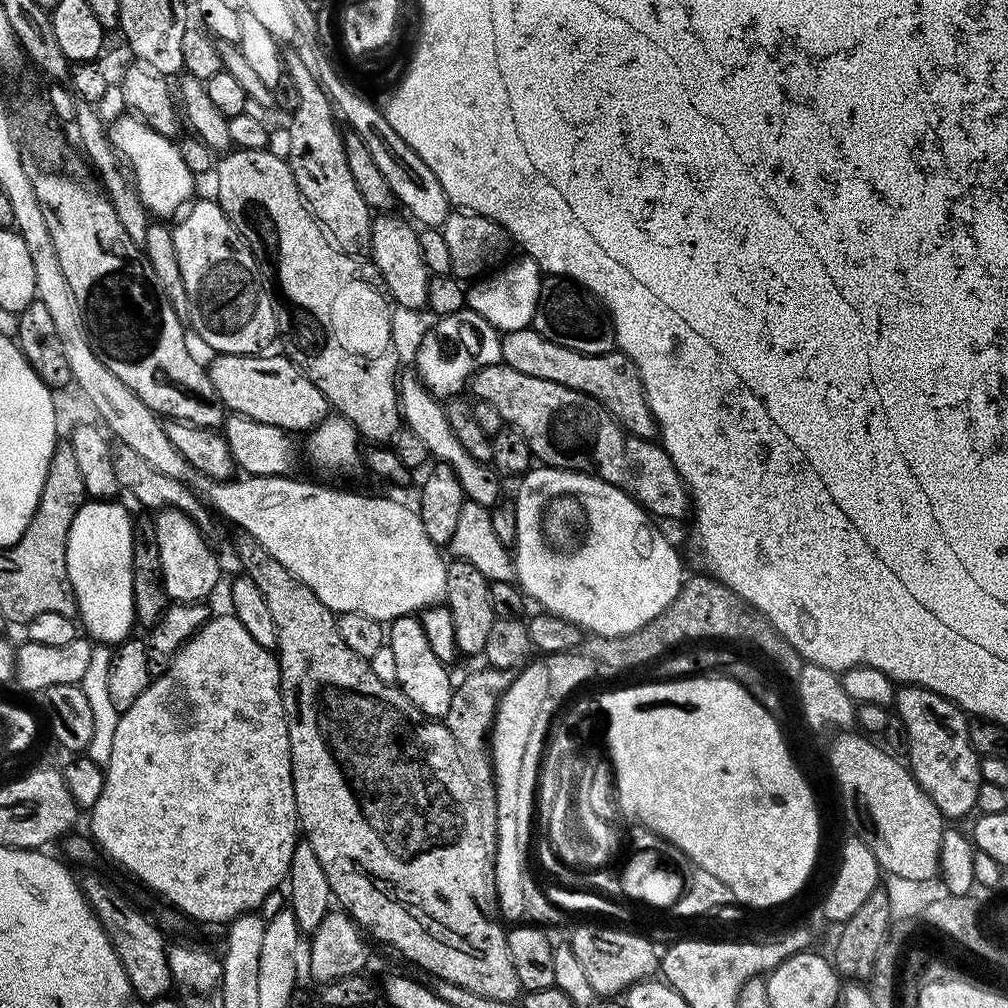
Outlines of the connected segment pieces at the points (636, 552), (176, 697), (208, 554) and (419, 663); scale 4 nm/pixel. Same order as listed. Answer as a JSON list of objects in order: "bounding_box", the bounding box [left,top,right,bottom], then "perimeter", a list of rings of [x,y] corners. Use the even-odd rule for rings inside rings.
[{"bounding_box":[514,466,682,636],"perimeter":[[[536,466],[524,473],[519,481],[520,489],[516,492],[514,503],[517,514],[517,536],[514,545],[514,561],[516,565],[516,579],[518,587],[525,597],[537,600],[541,604],[545,613],[551,613],[554,616],[576,624],[585,633],[597,636],[629,636],[636,632],[642,626],[646,626],[674,598],[680,593],[682,575],[680,576],[680,556],[676,553],[676,548],[651,524],[649,513],[645,512],[627,492],[621,488],[616,488],[612,484],[607,484],[597,476],[590,476],[586,472],[567,472],[564,468],[550,468],[547,466]]]},{"bounding_box":[90,614,298,925],"perimeter":[[[231,614],[213,615],[178,650],[159,678],[142,690],[130,710],[120,713],[118,727],[114,730],[114,746],[104,768],[104,785],[98,802],[90,810],[92,816],[91,839],[97,849],[104,852],[120,868],[125,868],[136,880],[141,880],[152,892],[157,892],[168,904],[173,904],[184,916],[201,920],[204,924],[227,925],[245,912],[259,909],[266,894],[277,891],[285,883],[290,870],[290,858],[298,843],[296,799],[292,781],[292,759],[288,719],[284,716],[284,703],[280,697],[280,662],[269,649],[258,646],[247,632],[246,626]]]},{"bounding_box":[154,509,220,602],"perimeter":[[[161,509],[154,516],[158,534],[158,551],[162,554],[162,578],[169,601],[204,602],[220,580],[220,560],[204,540],[198,526],[180,510]]]},{"bounding_box":[386,615,454,721],"perimeter":[[[415,615],[397,616],[386,628],[386,644],[394,650],[394,659],[398,669],[396,684],[418,706],[425,716],[443,721],[450,710],[450,700],[454,689],[454,679],[449,665],[443,664],[434,650],[430,650],[430,642],[426,642],[426,630],[422,630],[419,619]]]}]

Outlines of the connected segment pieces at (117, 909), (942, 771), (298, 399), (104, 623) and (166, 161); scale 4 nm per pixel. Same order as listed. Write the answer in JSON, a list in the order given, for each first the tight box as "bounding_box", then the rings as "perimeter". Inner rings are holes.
[{"bounding_box":[78,870,173,1001],"perimeter":[[[92,870],[85,872],[88,873],[84,877],[81,875],[78,883],[106,938],[110,938],[110,946],[114,946],[122,962],[122,970],[126,970],[126,978],[130,978],[130,986],[141,1001],[165,999],[173,983],[163,934],[118,889],[111,888],[102,877],[95,876]]]},{"bounding_box":[894,684,982,822],"perimeter":[[[917,684],[897,687],[894,712],[905,723],[909,735],[906,764],[918,786],[949,821],[960,822],[956,820],[971,817],[977,811],[982,760],[970,742],[969,717],[953,700]]]},{"bounding_box":[206,354,330,434],"perimeter":[[[283,354],[268,355],[217,355],[206,371],[220,403],[229,413],[254,418],[254,422],[278,426],[289,434],[307,433],[330,415],[329,402],[294,361]]]},{"bounding_box":[72,498,136,646],"perimeter":[[[92,498],[85,503],[82,509],[82,528],[84,524],[84,549],[81,550],[80,556],[84,559],[84,564],[75,565],[74,568],[74,579],[72,581],[72,589],[75,590],[78,597],[78,620],[82,625],[83,631],[84,628],[89,637],[93,641],[99,642],[101,644],[106,644],[109,646],[115,646],[120,643],[122,640],[129,639],[130,633],[128,632],[131,628],[134,628],[136,624],[136,615],[132,609],[132,526],[134,523],[133,517],[128,517],[128,512],[120,504],[112,504],[111,499],[108,498]]]},{"bounding_box":[108,114,198,218],"perimeter":[[[135,114],[123,115],[108,128],[112,145],[124,155],[124,159],[132,167],[138,194],[149,213],[156,218],[168,218],[164,216],[172,215],[175,217],[193,199],[192,191],[198,184],[197,177],[192,175],[186,162],[182,162],[180,145],[173,137],[158,134],[158,130],[146,126]]]}]

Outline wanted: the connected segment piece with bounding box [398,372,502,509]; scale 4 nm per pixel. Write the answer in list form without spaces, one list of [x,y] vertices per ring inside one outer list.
[[[403,373],[398,380],[400,389],[400,413],[403,423],[410,429],[426,446],[429,455],[439,463],[449,465],[455,472],[455,476],[465,497],[474,503],[482,505],[484,508],[491,507],[501,501],[499,473],[489,464],[478,462],[476,458],[471,457],[450,428],[446,420],[443,403],[435,397],[423,383],[421,383],[415,373]]]

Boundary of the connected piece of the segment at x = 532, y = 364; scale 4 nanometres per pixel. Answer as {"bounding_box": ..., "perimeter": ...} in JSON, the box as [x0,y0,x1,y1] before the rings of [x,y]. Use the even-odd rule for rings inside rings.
{"bounding_box":[500,326,657,438],"perimeter":[[[530,326],[507,329],[500,337],[500,345],[501,361],[514,370],[570,386],[570,390],[592,396],[623,428],[635,436],[652,438],[657,435],[656,419],[648,405],[642,378],[632,359],[623,352],[617,350],[606,354],[578,354],[578,350],[566,350],[566,346],[558,346],[558,342],[542,338],[542,334]]]}

